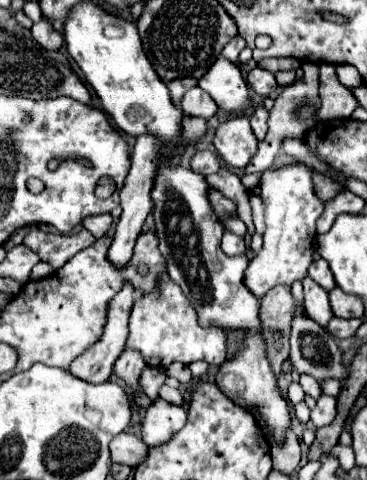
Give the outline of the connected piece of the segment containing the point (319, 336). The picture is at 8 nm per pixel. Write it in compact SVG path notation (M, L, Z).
M296 282L292 284L292 298L296 302L296 316L292 320L292 332L290 332L290 358L294 360L294 366L300 374L310 374L314 376L318 382L322 382L324 378L336 378L336 380L344 380L348 376L348 368L342 366L340 362L340 348L336 346L332 334L328 334L318 322L314 322L312 318L308 318L304 314L304 296L302 296L302 284Z

